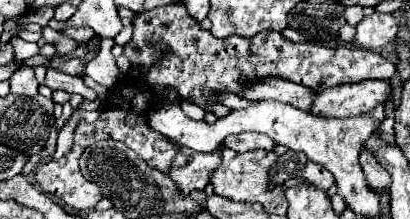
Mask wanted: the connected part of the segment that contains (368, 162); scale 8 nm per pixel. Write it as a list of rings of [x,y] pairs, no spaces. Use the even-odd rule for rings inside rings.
[[[361,151],[359,161],[361,161],[361,167],[365,169],[367,181],[375,187],[375,191],[389,195],[389,189],[391,189],[391,175],[377,163],[377,159],[375,159],[371,153]]]

